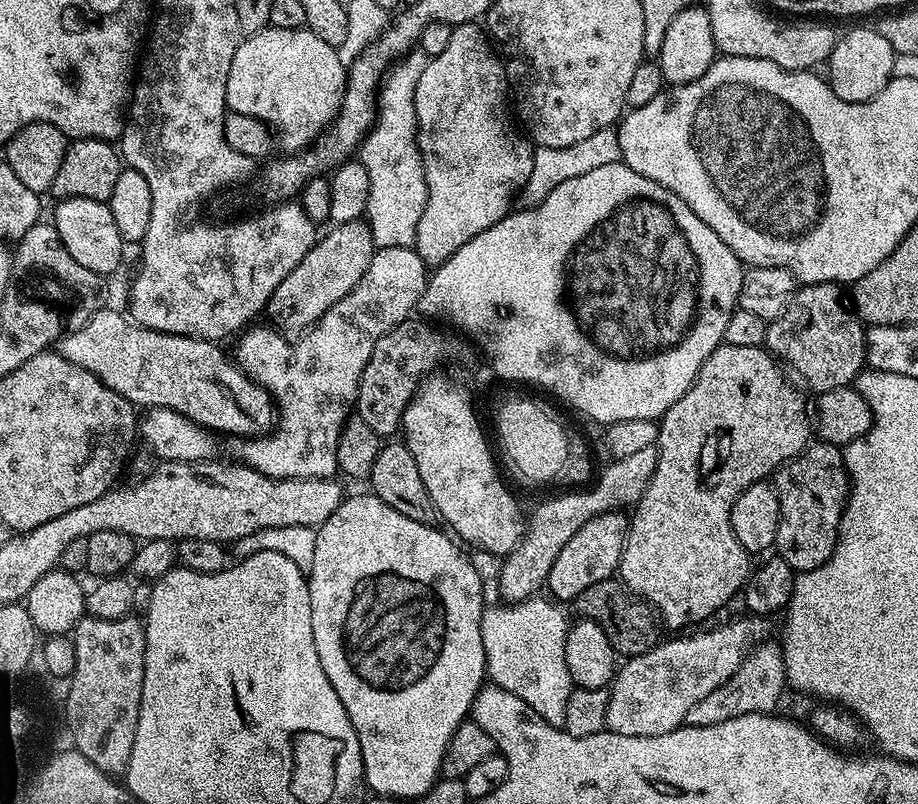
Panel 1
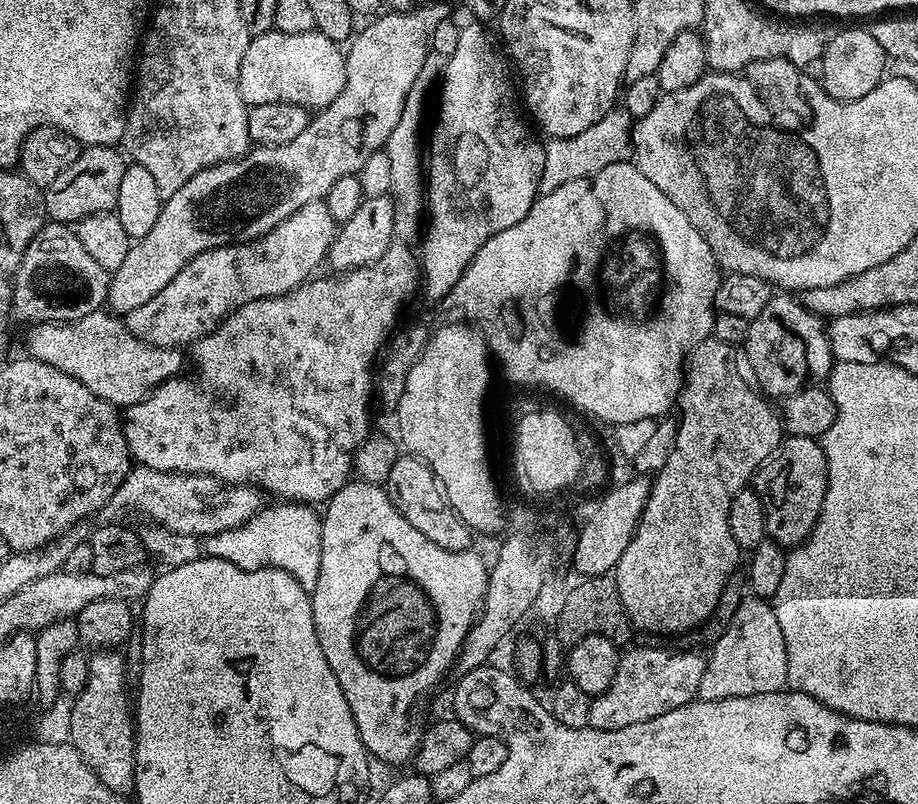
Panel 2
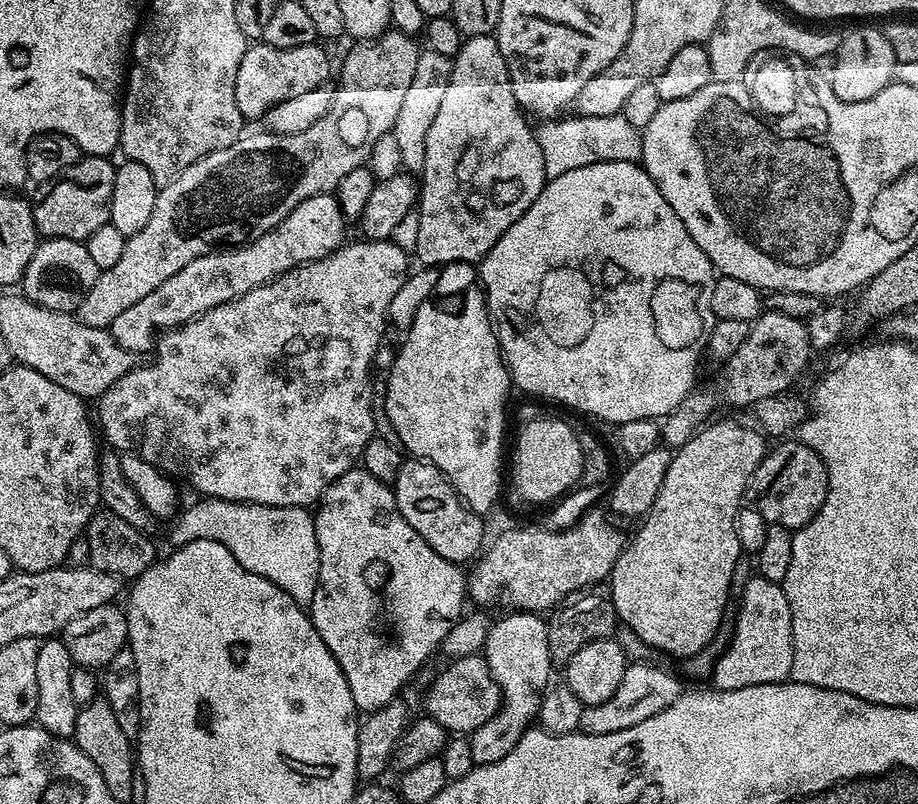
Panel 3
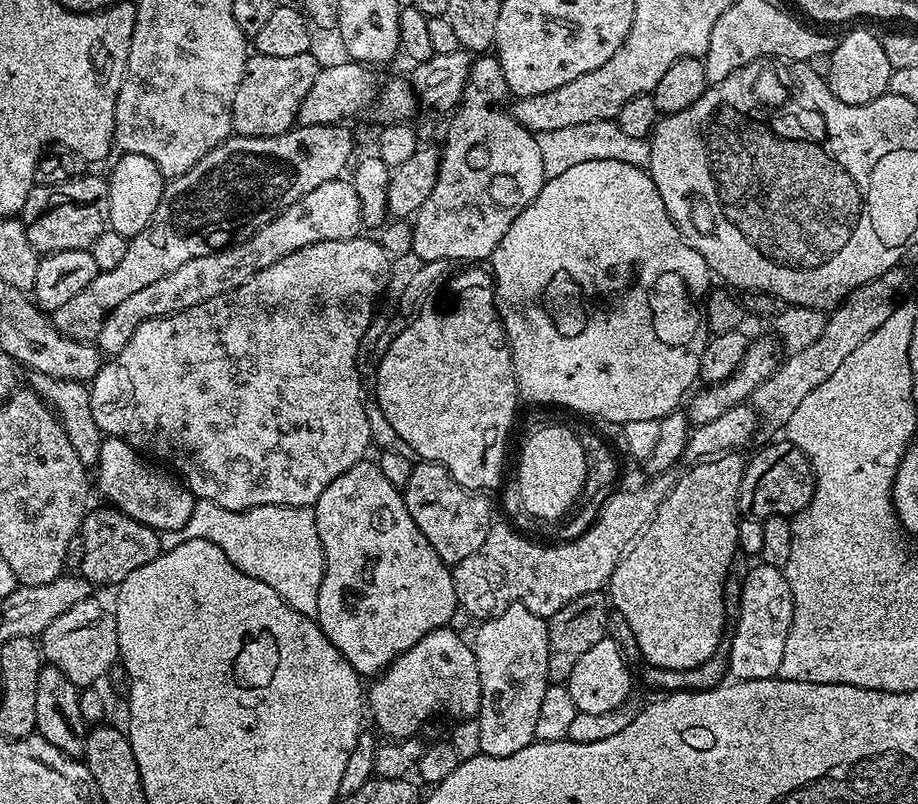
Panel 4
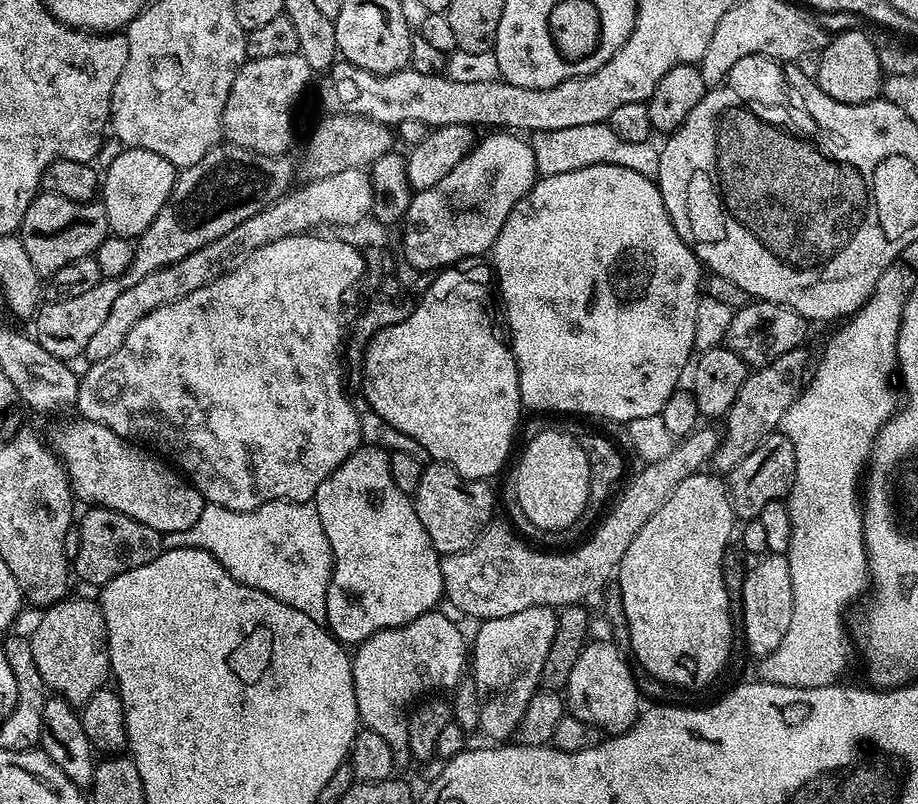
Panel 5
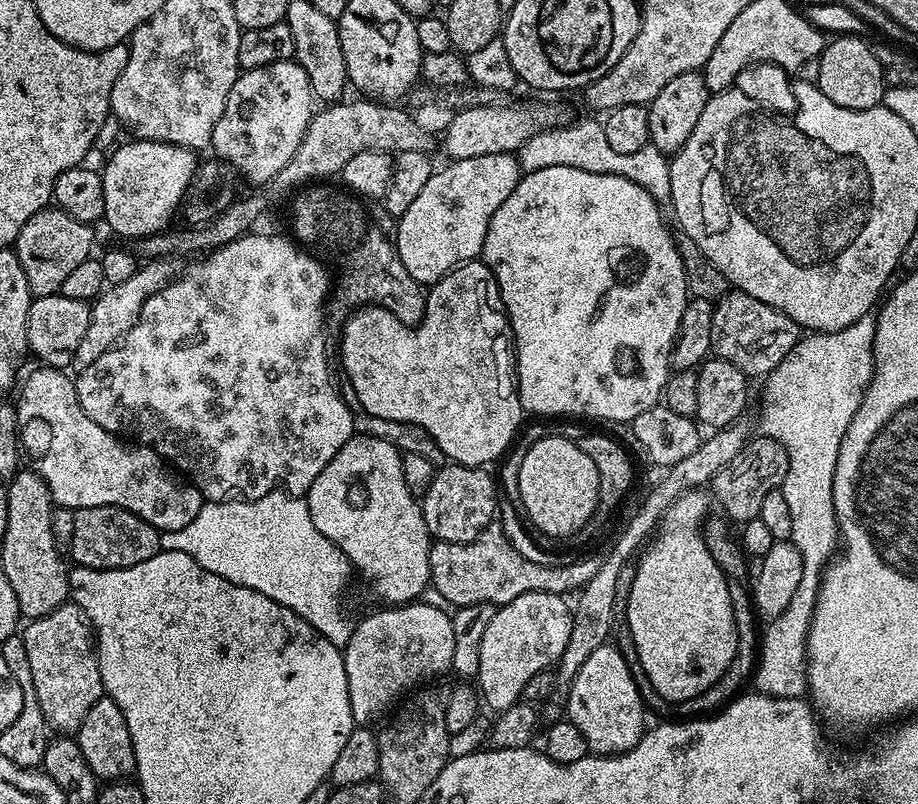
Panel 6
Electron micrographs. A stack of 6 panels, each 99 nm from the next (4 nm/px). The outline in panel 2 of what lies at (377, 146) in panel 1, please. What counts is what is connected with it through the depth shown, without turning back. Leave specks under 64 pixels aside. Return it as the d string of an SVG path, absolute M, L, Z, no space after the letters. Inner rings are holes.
M429 54L425 58L421 73L405 98L404 108L398 124L391 130L388 141L385 142L382 151L390 164L390 184L387 195L392 198L392 214L394 224L392 235L397 241L412 242L417 239L422 228L422 213L426 208L426 176L422 171L422 136L420 140L420 119L424 116L424 91L435 85L438 73L442 68L441 57Z

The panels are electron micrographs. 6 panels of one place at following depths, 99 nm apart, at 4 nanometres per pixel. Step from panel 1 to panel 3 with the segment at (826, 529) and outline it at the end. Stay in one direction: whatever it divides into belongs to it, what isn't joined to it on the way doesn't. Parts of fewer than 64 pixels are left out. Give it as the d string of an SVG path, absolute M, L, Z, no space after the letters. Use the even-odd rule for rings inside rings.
M788 438L777 444L780 445L773 452L772 449L765 451L758 470L754 470L754 474L750 478L750 488L751 491L756 491L754 506L760 511L768 525L777 524L783 528L795 530L806 526L806 522L810 522L814 518L814 514L818 514L822 502L826 502L828 475L820 455L810 446L800 443L799 439Z

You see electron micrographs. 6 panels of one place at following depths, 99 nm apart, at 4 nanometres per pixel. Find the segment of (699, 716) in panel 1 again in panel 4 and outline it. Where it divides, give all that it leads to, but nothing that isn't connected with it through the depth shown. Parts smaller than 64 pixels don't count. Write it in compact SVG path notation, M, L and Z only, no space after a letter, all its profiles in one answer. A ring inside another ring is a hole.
M763 562L757 563L757 568L752 568L748 572L748 577L743 577L740 586L740 603L738 605L738 611L740 611L740 617L736 620L736 633L732 636L732 649L727 649L726 655L728 657L728 670L733 681L738 680L771 680L777 675L782 666L782 654L786 650L786 634L790 634L790 626L792 625L792 619L794 618L794 602L792 601L792 595L790 594L790 582L786 582L783 571L779 568L775 568L772 564L766 564Z

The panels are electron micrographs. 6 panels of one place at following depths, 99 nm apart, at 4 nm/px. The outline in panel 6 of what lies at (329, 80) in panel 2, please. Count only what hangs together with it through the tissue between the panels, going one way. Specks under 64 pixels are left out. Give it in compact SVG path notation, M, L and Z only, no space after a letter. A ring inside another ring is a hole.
M259 68L241 71L234 86L230 86L226 110L222 110L218 126L214 126L210 145L211 151L216 151L213 153L219 159L232 165L252 186L262 185L274 178L274 174L278 174L278 170L282 170L286 162L294 158L294 150L298 150L298 142L302 142L302 134L306 134L306 126L314 115L311 88L276 84L275 78L268 75L272 74L262 74Z

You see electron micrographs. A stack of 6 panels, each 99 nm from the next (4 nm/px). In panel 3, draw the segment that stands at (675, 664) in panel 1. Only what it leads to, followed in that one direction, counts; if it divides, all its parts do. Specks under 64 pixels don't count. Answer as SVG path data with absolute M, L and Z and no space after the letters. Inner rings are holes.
M643 662L629 663L628 668L622 674L622 682L618 690L606 698L601 704L587 705L582 714L582 722L579 731L586 734L610 734L618 730L626 730L626 726L638 726L638 722L646 722L646 718L654 718L654 714L662 714L666 706L674 706L682 695L681 677L675 671L660 668L656 664Z

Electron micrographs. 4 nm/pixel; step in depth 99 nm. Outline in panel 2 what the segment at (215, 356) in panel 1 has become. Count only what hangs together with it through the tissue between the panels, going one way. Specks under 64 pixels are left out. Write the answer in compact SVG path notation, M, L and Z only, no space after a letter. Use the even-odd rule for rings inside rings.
M108 310L91 312L71 322L33 324L27 332L27 355L78 378L98 398L117 406L134 404L163 380L173 379L181 371L180 363L186 360L180 348L159 348L142 342L119 315Z

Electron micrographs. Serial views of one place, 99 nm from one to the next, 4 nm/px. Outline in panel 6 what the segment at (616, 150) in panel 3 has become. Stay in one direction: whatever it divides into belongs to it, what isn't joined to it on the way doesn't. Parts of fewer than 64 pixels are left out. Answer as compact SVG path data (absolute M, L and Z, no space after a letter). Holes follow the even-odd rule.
M599 119L574 120L560 128L542 130L520 147L518 159L521 173L546 170L546 166L574 166L574 170L590 170L590 174L614 174L630 178L630 182L638 182L638 186L642 186L642 190L646 190L646 194L650 194L658 202L672 199L670 160L666 153L651 143L642 146L642 150L634 150L634 154L615 151L610 147L606 130Z

